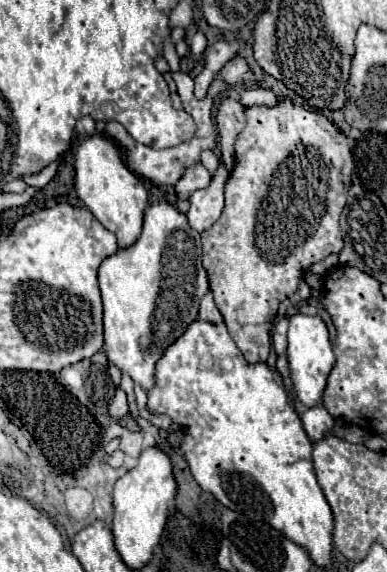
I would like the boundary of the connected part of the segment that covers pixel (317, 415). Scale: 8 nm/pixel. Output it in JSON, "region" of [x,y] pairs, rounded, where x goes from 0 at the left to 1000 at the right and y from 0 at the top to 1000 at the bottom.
{"region":[[[814,710],[814,713],[788,717],[778,724],[778,734],[783,734],[783,748],[788,748],[793,762],[804,766],[804,773],[829,769],[866,741],[860,727],[835,710]]]}

